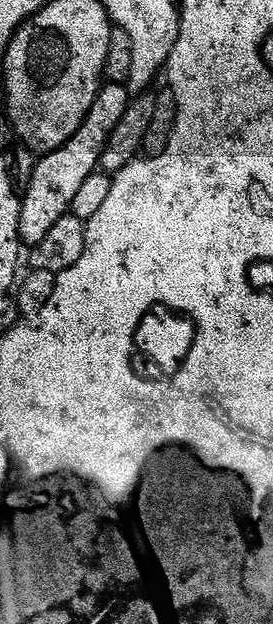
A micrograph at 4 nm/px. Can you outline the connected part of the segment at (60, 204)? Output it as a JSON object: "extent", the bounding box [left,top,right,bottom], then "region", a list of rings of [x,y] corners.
{"extent":[19,83,129,248],"region":[[[107,83],[100,86],[99,95],[93,101],[93,109],[85,117],[81,129],[61,149],[42,156],[35,164],[33,181],[27,191],[22,192],[19,208],[19,237],[28,248],[37,246],[48,236],[49,229],[70,212],[73,197],[77,197],[81,185],[96,174],[99,158],[107,148],[109,137],[119,123],[124,122],[129,114],[127,108],[129,92],[122,83]]]}

